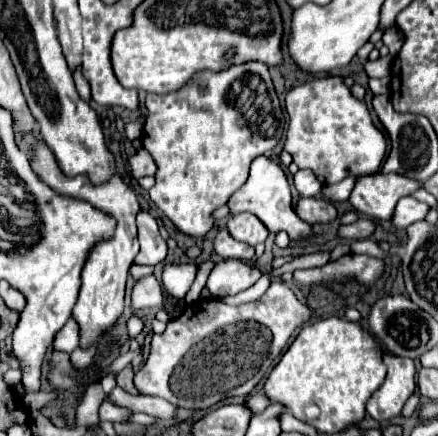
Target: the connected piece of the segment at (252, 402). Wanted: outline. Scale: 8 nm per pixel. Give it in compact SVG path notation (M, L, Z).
M259 392L259 394L251 394L245 404L253 410L253 414L259 414L261 410L265 410L271 404L271 400L267 400L267 396L263 392Z

